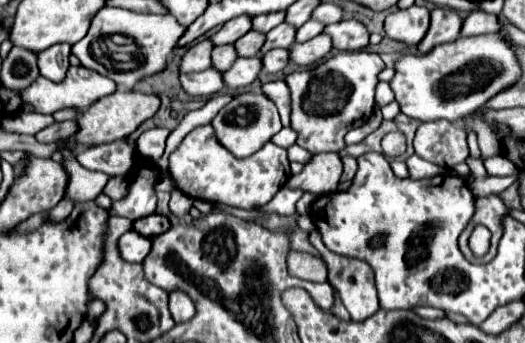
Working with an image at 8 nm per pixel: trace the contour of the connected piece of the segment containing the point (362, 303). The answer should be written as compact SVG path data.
M316 228L310 232L310 242L312 242L312 246L320 252L322 260L326 262L326 266L328 266L328 282L338 290L338 294L340 294L340 298L342 298L346 310L350 312L352 320L362 322L362 320L366 320L368 316L372 316L374 312L378 312L380 304L378 304L378 296L376 296L376 286L374 286L374 272L372 272L372 268L370 268L366 262L362 262L362 260L356 260L356 258L348 258L348 256L340 256L340 254L330 252L330 250L324 246L322 236L320 236L320 232L318 232Z

